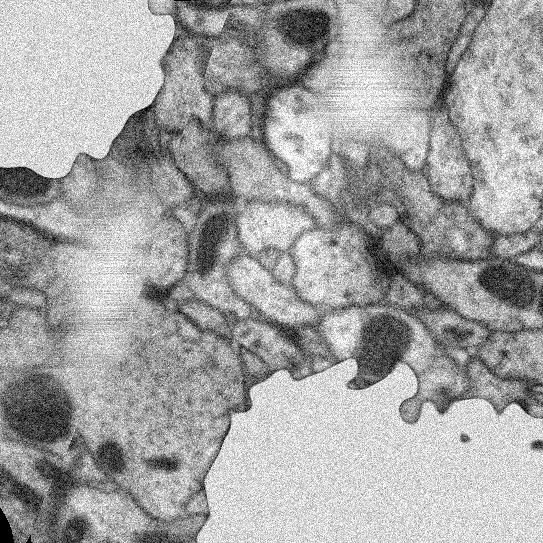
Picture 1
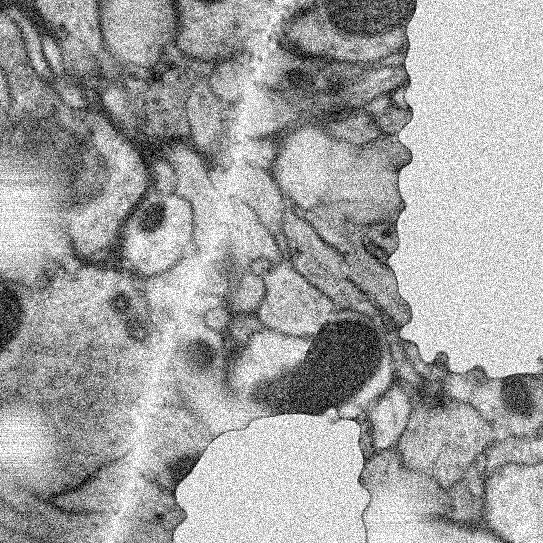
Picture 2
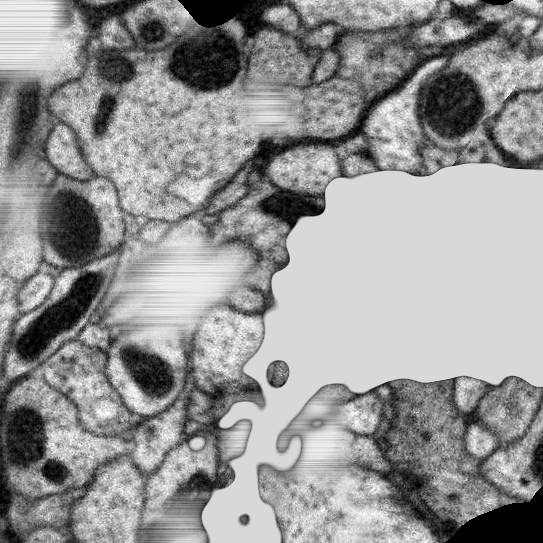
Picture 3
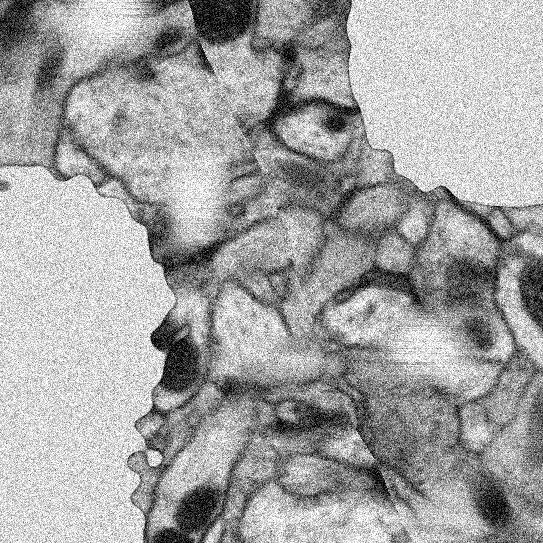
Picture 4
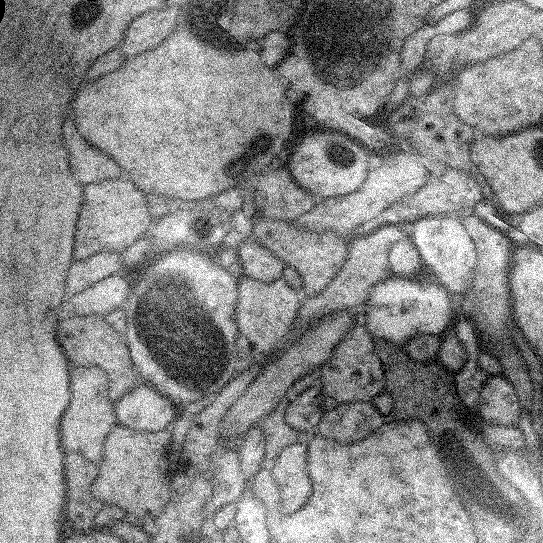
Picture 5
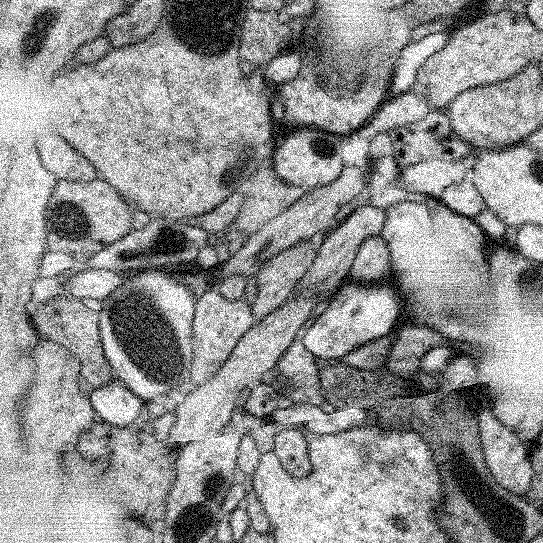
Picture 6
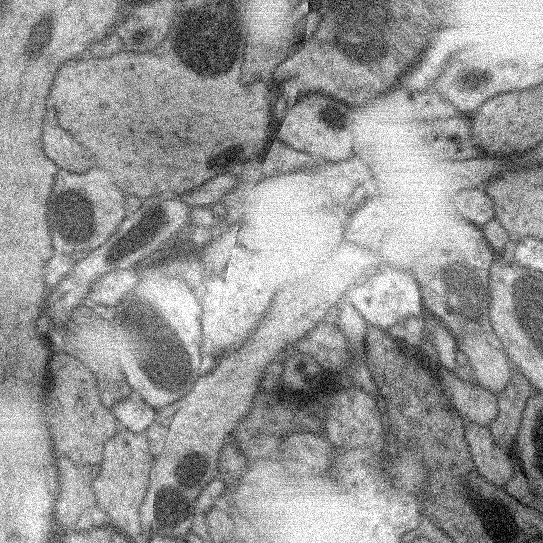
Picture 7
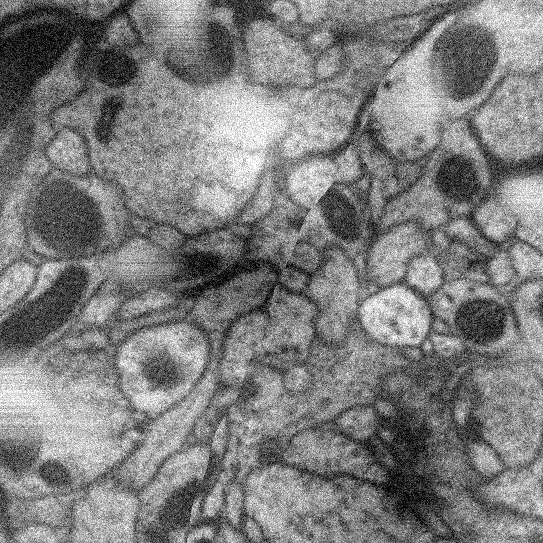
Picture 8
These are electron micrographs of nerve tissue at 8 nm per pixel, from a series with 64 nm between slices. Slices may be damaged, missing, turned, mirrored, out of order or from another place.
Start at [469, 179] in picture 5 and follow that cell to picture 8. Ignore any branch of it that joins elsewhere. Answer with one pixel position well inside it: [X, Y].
[495, 222]

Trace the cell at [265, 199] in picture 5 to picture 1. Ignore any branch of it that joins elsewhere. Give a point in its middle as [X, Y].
[215, 241]

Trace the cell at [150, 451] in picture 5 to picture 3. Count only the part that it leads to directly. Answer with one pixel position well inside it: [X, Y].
[105, 521]

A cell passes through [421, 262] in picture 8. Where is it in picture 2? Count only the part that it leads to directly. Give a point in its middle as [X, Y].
[262, 153]

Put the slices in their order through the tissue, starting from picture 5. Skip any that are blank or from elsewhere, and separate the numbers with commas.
5, 2, 6, 7, 4, 1, 3, 8

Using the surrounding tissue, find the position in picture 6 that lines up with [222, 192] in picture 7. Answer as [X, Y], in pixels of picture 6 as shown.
[238, 211]

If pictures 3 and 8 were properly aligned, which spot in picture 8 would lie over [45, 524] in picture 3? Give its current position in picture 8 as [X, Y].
[43, 522]

